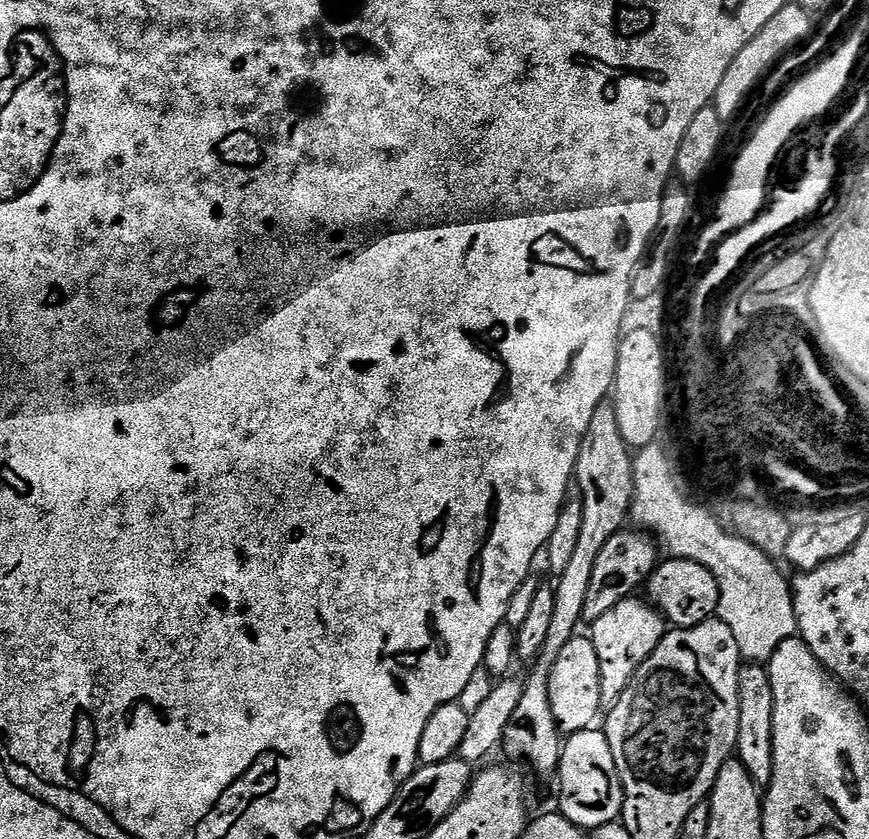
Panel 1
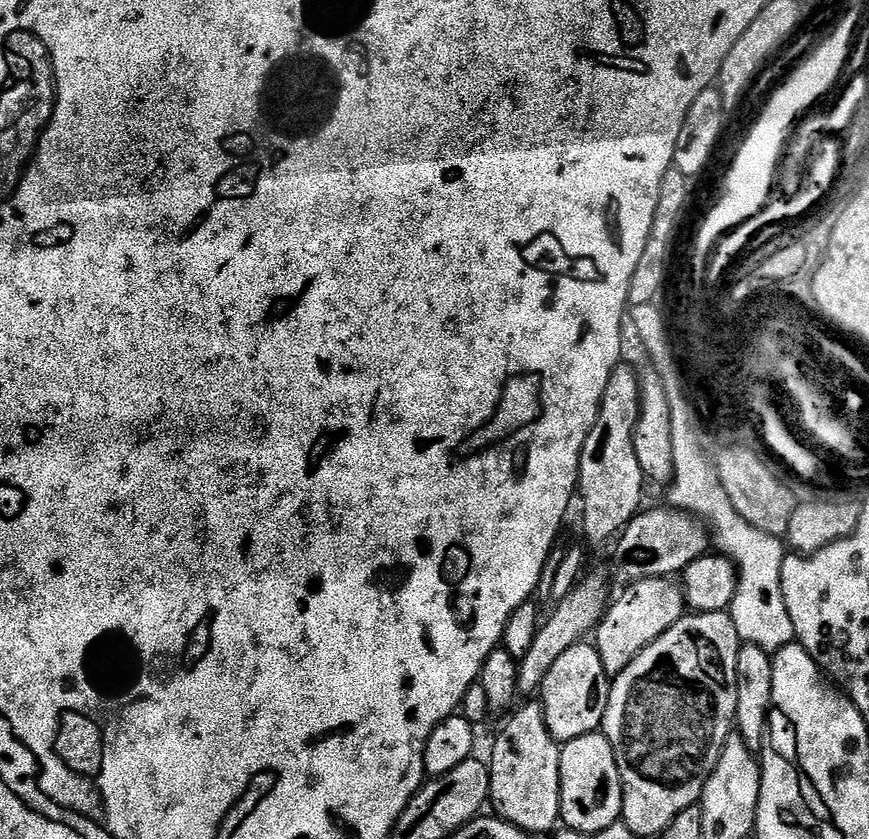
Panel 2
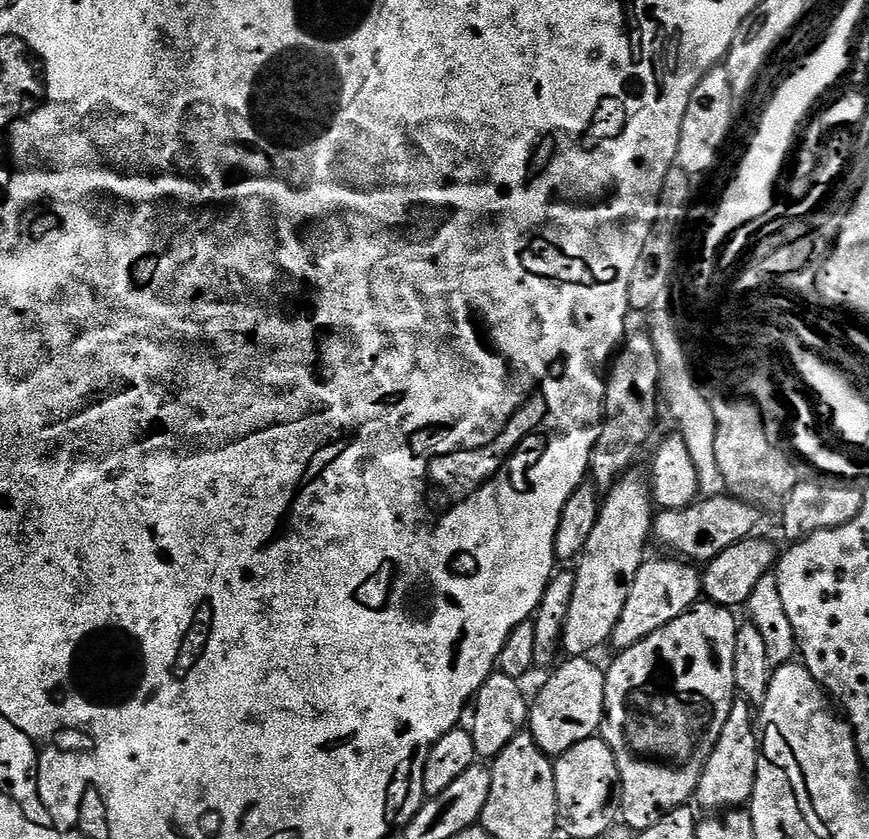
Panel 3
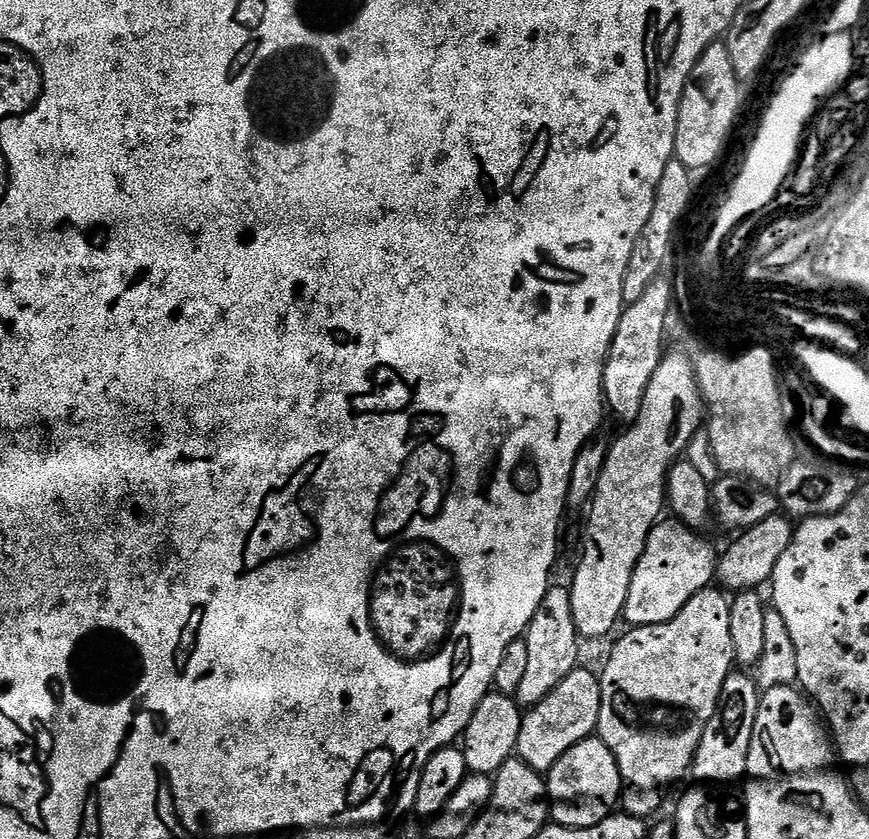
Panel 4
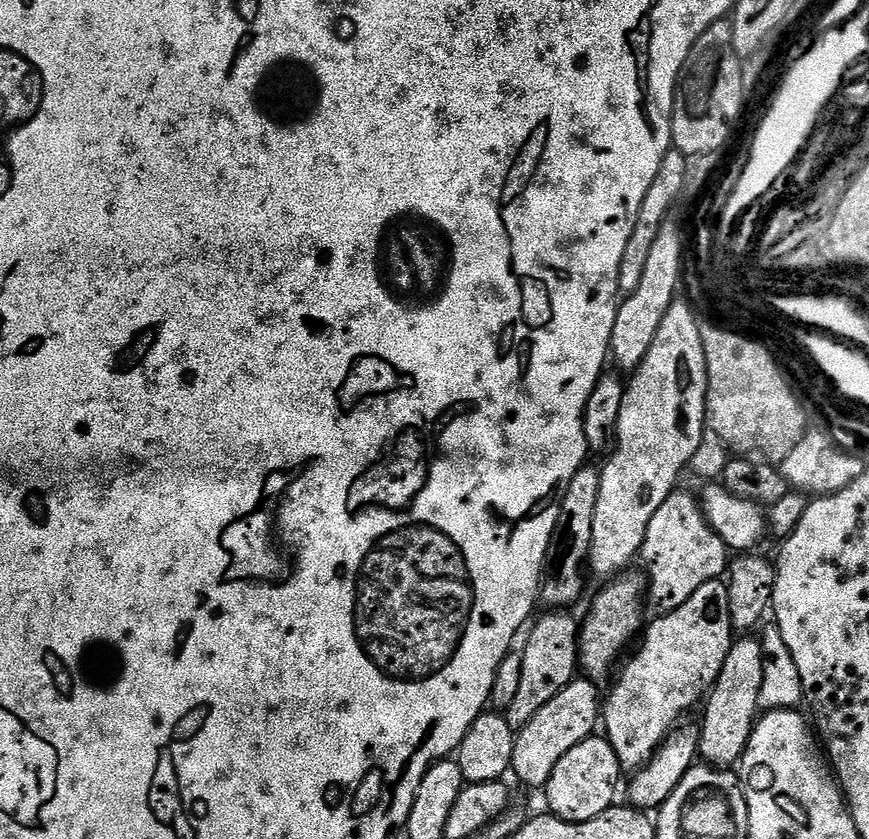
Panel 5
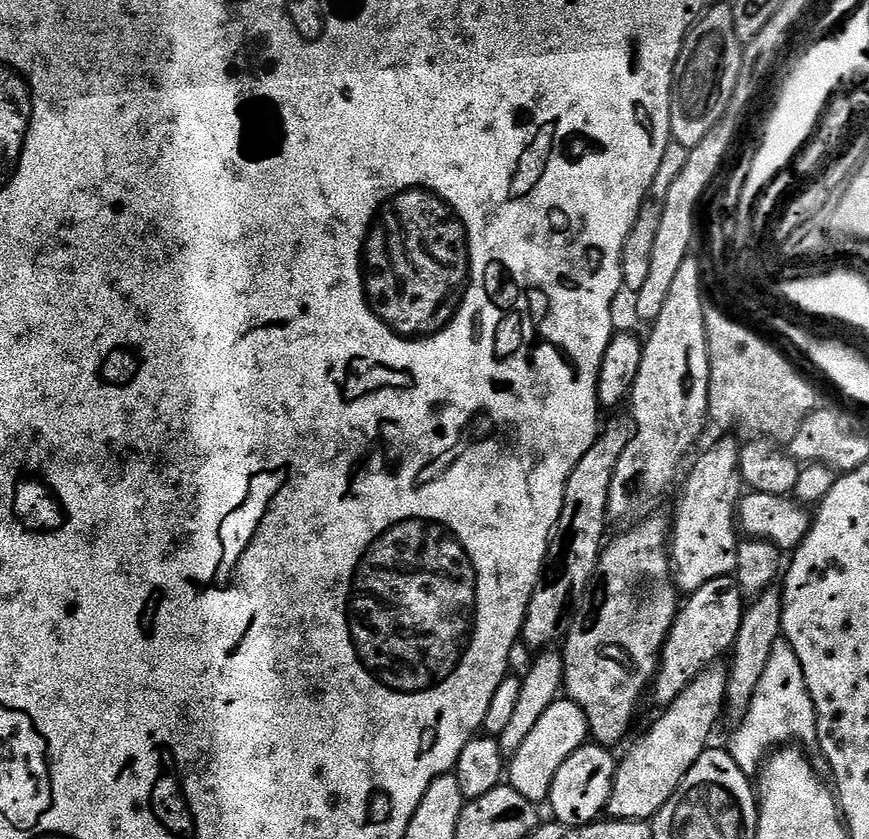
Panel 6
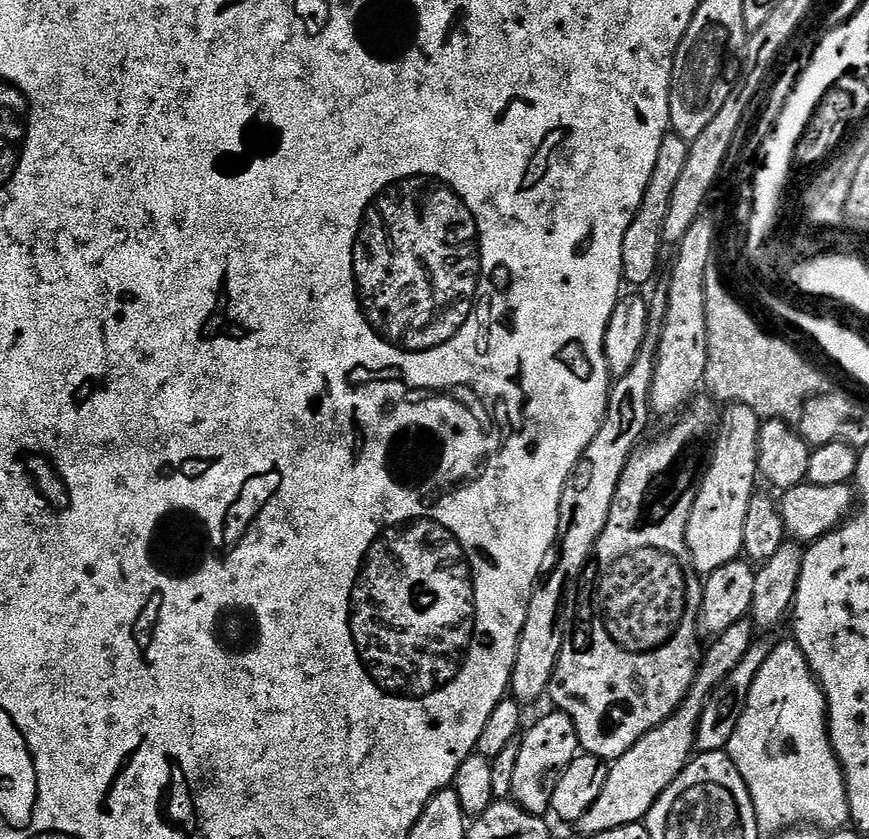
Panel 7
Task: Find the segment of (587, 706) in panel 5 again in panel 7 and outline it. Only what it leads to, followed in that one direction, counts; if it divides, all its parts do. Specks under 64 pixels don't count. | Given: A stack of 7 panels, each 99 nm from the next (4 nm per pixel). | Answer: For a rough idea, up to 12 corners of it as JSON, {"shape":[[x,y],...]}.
{"shape":[[552,710],[519,737],[511,799],[551,809],[581,751],[574,722]]}

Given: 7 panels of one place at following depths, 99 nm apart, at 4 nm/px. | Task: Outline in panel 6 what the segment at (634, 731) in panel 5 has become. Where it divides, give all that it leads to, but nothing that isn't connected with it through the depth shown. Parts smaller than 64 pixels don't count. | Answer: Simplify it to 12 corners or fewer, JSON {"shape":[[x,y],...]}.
{"shape":[[735,575],[679,605],[650,696],[667,706],[736,640]]}

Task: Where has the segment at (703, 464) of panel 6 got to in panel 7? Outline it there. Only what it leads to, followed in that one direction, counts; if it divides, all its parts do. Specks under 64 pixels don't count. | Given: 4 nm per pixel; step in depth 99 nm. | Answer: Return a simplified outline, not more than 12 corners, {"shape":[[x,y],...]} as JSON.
{"shape":[[723,409],[686,526],[697,573],[741,559],[761,416]]}

